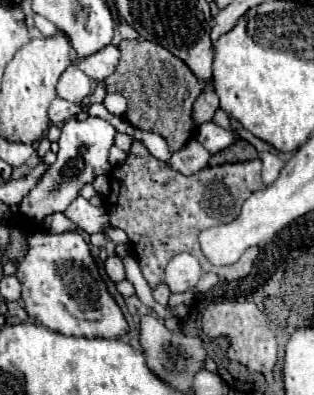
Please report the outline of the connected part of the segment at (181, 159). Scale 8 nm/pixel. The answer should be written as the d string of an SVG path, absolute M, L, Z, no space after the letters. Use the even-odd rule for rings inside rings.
M191 140L191 142L187 142L187 146L183 146L183 150L175 152L169 160L165 160L165 164L171 166L171 170L191 176L191 174L203 170L207 166L209 158L211 158L209 150L205 150L197 140Z

